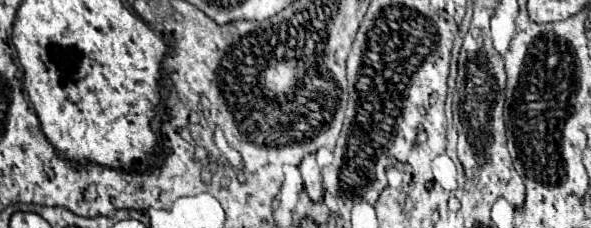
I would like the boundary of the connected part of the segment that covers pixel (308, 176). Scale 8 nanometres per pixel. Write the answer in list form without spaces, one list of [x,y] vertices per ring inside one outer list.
[[[307,154],[301,162],[301,178],[303,178],[303,186],[307,196],[313,202],[321,202],[323,200],[323,186],[321,186],[321,170],[315,162],[315,154]]]

